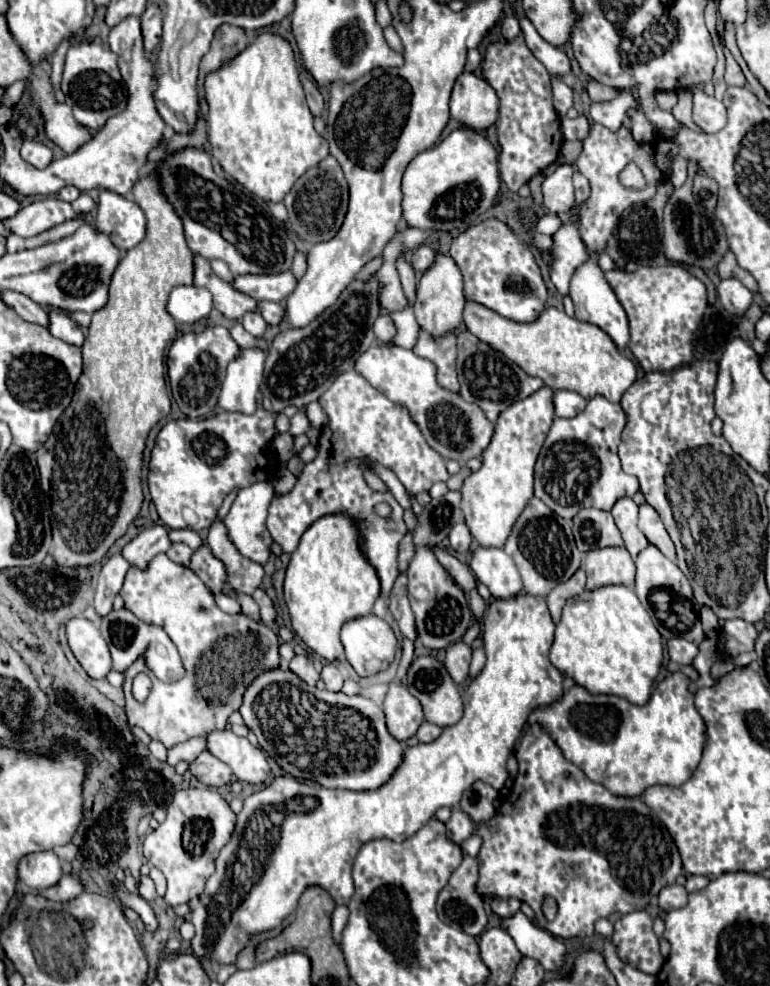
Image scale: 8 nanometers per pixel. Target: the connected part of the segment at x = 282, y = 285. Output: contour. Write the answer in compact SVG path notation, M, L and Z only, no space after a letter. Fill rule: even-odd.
M287 270L281 274L243 274L233 278L233 288L255 298L283 302L295 290L295 276Z

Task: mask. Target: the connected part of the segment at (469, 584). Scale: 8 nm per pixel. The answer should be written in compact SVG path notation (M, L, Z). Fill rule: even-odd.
M435 546L433 552L435 552L437 560L439 560L445 568L449 568L449 570L453 572L453 578L465 588L465 592L469 592L471 588L475 588L475 576L471 574L471 570L469 570L467 564L463 564L461 560L457 560L455 556L451 556L447 550L443 550L443 548L439 548L439 546Z

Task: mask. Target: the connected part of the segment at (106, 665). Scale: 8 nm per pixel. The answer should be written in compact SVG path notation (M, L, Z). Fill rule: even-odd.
M87 618L67 622L67 640L73 656L91 678L105 678L111 670L111 654L99 628Z

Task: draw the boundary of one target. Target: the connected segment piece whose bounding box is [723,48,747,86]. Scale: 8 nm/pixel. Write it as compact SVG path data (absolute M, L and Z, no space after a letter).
M723 48L723 52L725 52L725 58L727 58L727 68L725 68L727 86L745 86L747 82L745 82L745 76L743 76L739 64L735 62L735 58L731 56L731 52L727 48Z

